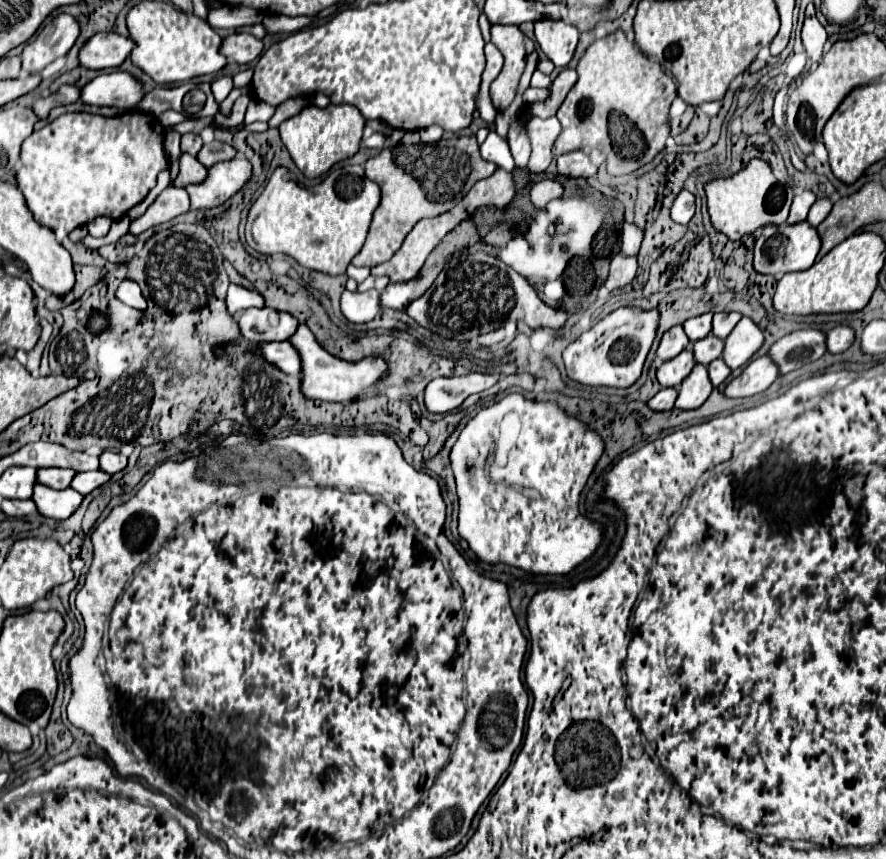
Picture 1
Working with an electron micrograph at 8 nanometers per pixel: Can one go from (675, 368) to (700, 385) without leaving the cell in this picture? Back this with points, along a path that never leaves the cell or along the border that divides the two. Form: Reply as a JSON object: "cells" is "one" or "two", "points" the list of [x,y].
{"cells":"two","points":[[677,388],[681,385],[681,382],[684,380],[684,377],[687,377],[697,364]]}

